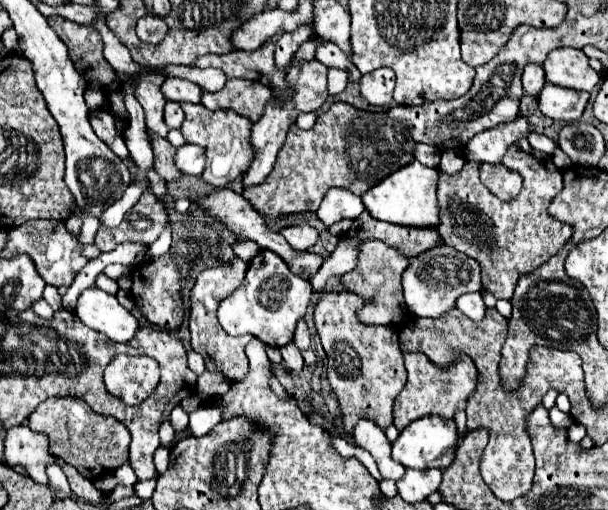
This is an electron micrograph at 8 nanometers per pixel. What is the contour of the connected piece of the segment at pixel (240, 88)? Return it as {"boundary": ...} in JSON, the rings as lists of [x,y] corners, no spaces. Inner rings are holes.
{"boundary":[[[228,80],[220,92],[204,92],[202,96],[202,104],[208,110],[234,110],[252,124],[260,120],[264,108],[272,102],[272,92],[252,80]]]}

